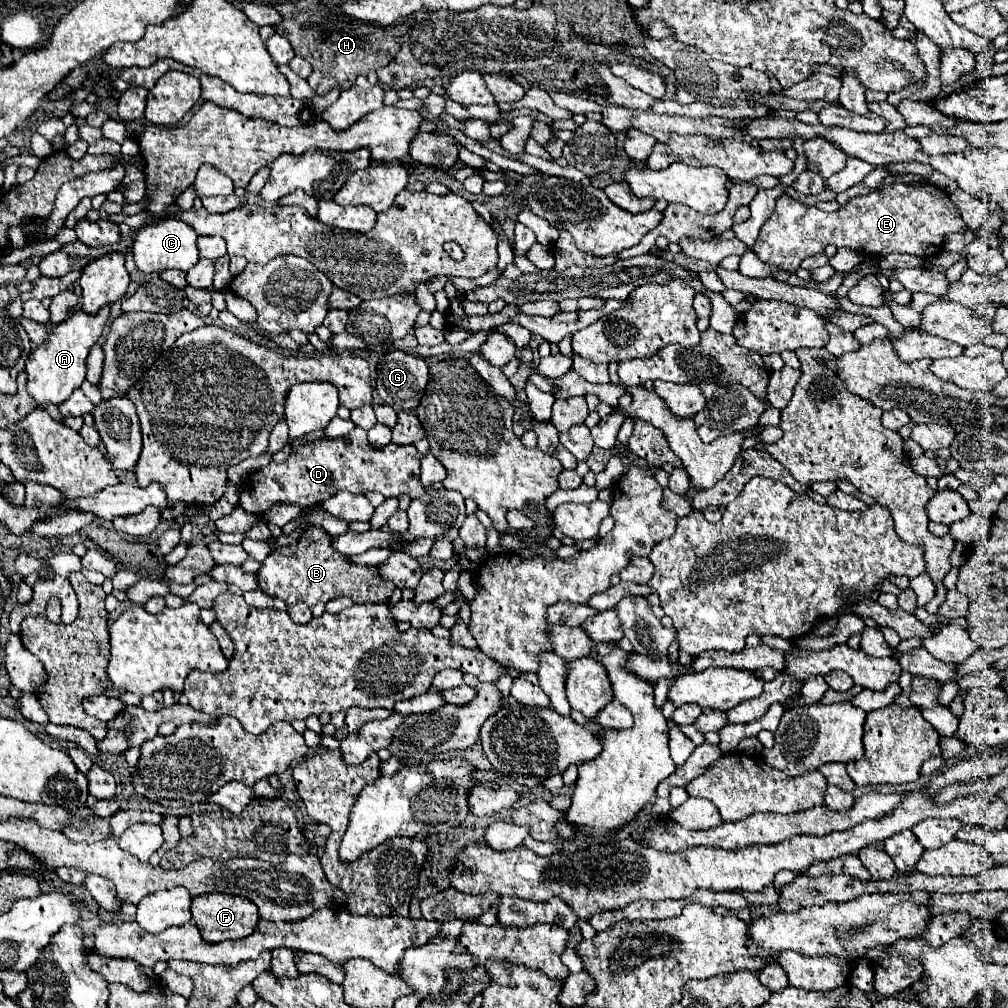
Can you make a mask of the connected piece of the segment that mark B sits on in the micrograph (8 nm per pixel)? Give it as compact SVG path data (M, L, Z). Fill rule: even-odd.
M317 525L307 527L295 543L279 547L277 553L271 553L263 561L257 573L257 581L265 593L283 599L287 605L303 601L309 607L343 595L351 597L355 603L383 603L395 591L395 585L379 575L377 565L353 563L347 555L333 547L333 537Z

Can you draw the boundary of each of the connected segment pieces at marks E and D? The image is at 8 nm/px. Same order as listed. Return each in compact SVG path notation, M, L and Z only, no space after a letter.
M889 183L867 195L849 199L835 213L825 213L815 205L809 207L789 195L781 195L773 215L763 223L753 251L763 263L779 265L785 271L797 271L803 259L823 253L827 245L849 247L875 257L909 253L927 259L941 251L945 235L955 231L963 233L965 229L967 225L963 223L959 209L943 189L929 183Z
M355 427L341 439L317 439L303 445L289 455L283 463L269 463L267 467L247 477L247 489L239 493L239 505L255 515L263 515L275 503L293 503L301 509L323 503L333 491L379 491L385 497L399 497L403 493L419 497L425 493L419 483L419 459L421 453L415 445L389 443L383 449L373 449L367 441L367 433Z

